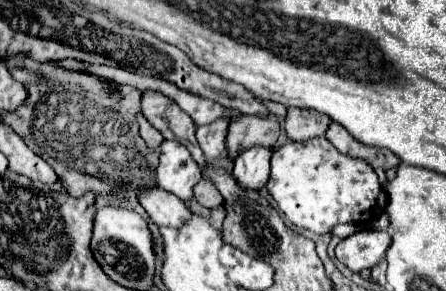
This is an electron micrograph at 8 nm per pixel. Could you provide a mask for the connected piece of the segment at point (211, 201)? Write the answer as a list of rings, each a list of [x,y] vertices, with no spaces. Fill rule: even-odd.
[[[200,179],[200,181],[196,183],[196,187],[194,187],[194,197],[196,197],[196,201],[198,201],[202,207],[206,207],[206,209],[214,209],[214,207],[218,207],[218,205],[224,203],[224,199],[222,199],[222,195],[218,193],[216,185],[214,185],[212,181],[206,181],[206,179]]]

